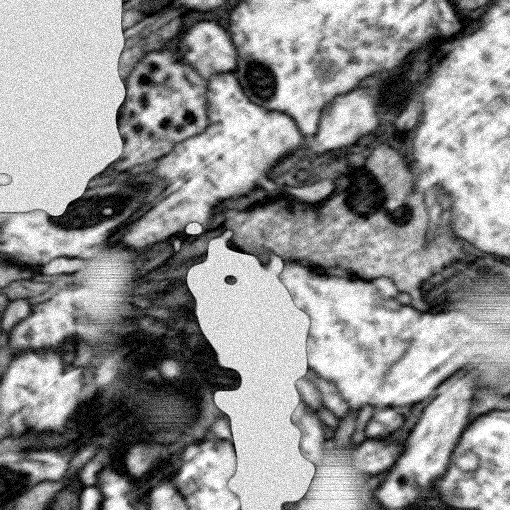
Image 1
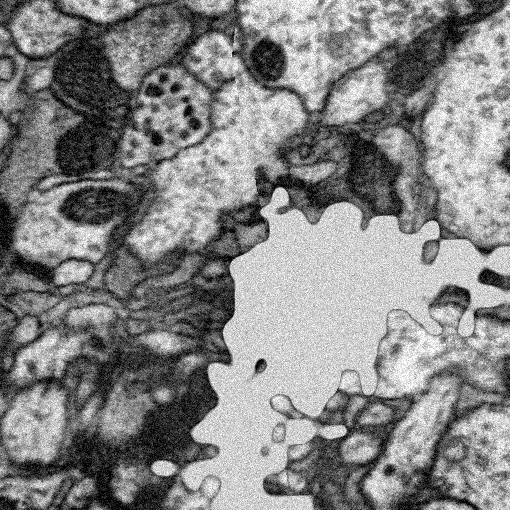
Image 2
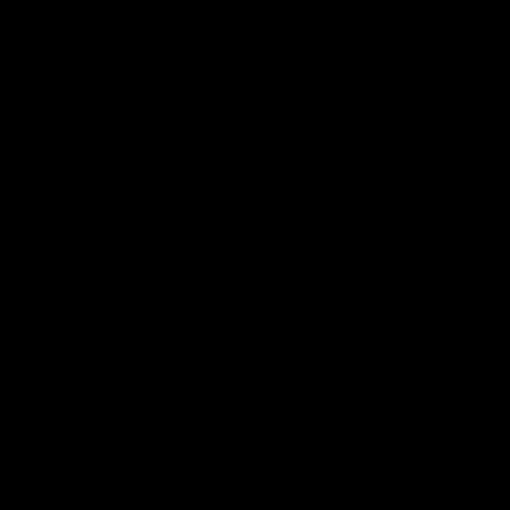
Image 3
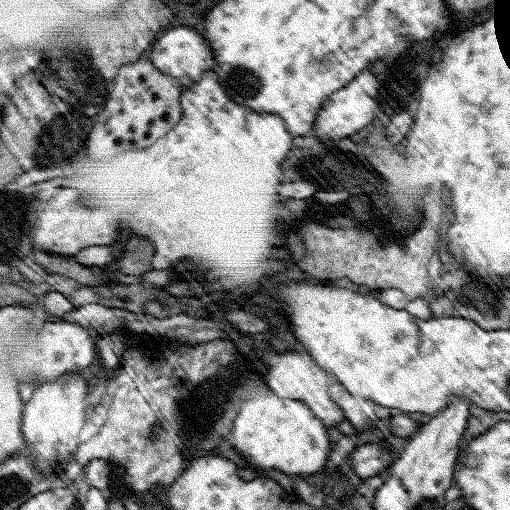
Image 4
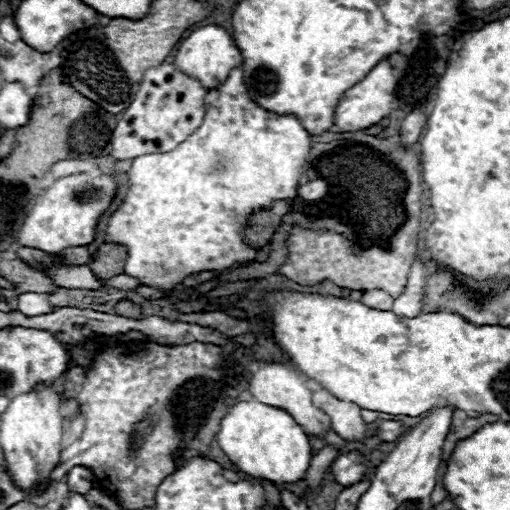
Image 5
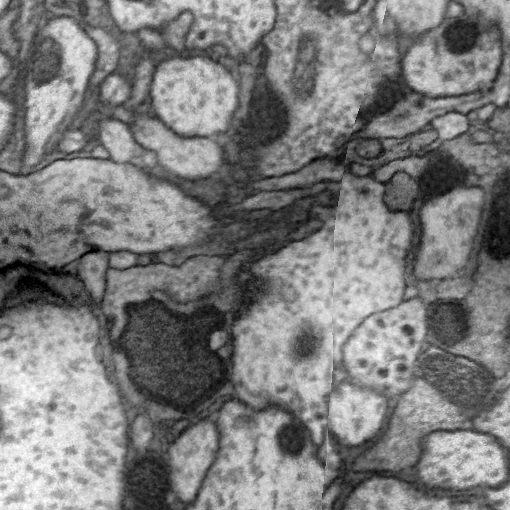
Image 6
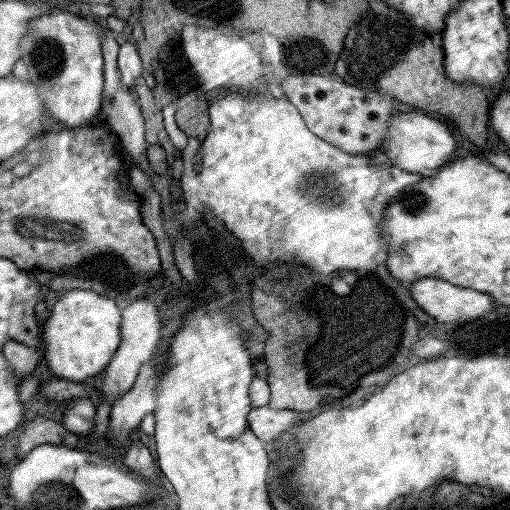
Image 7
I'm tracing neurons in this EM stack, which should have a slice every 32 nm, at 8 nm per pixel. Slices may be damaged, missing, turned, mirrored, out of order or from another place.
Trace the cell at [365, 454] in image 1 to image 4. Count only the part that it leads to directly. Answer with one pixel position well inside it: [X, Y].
[372, 460]

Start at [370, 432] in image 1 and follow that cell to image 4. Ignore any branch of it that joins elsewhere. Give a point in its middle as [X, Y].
[400, 426]

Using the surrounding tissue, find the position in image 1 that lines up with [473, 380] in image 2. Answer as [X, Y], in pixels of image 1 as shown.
[483, 387]

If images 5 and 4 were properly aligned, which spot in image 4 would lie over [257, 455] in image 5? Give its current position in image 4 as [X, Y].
[272, 451]

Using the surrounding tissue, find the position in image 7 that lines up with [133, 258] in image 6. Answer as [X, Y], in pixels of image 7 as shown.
[258, 380]

